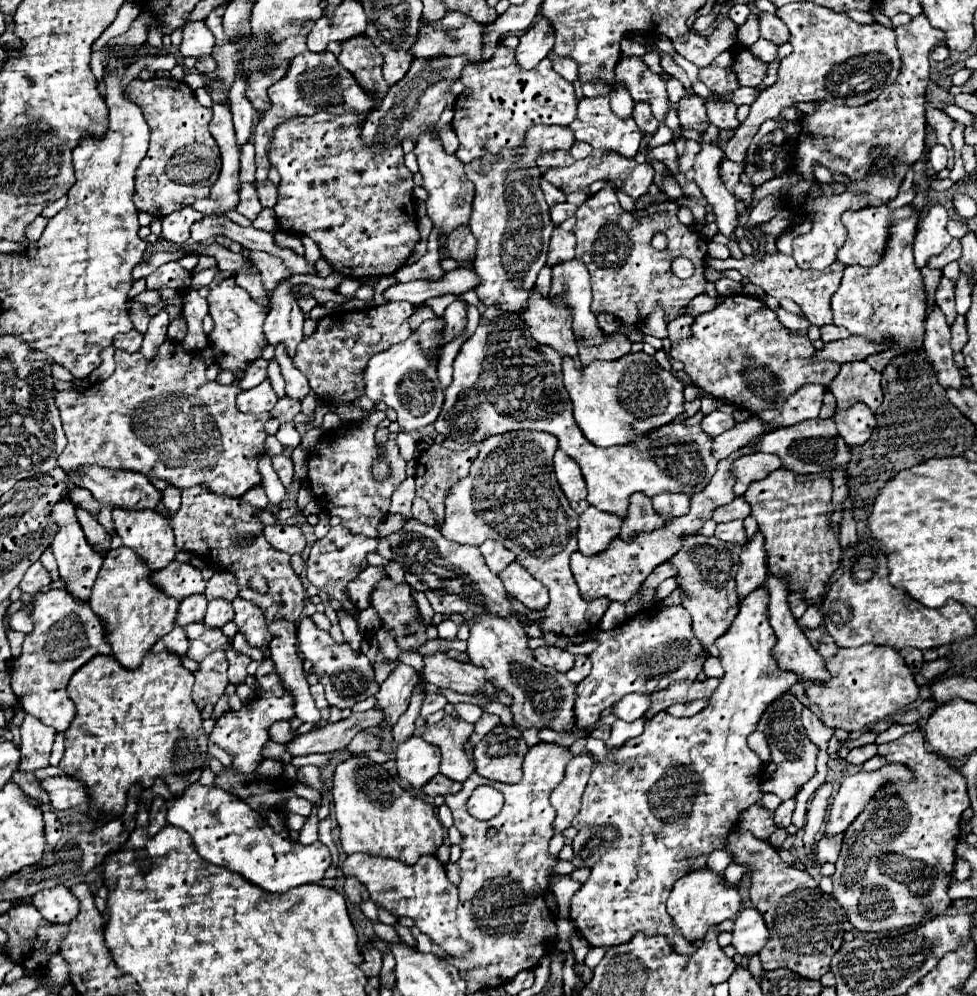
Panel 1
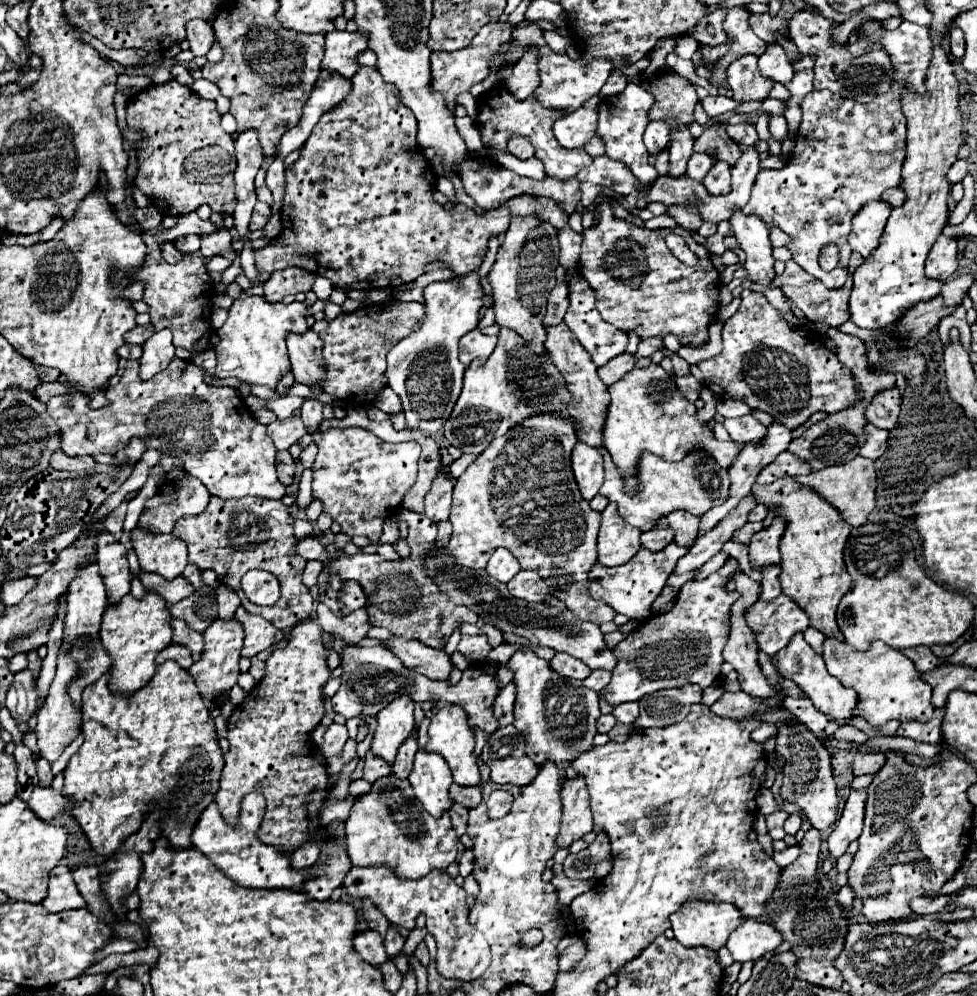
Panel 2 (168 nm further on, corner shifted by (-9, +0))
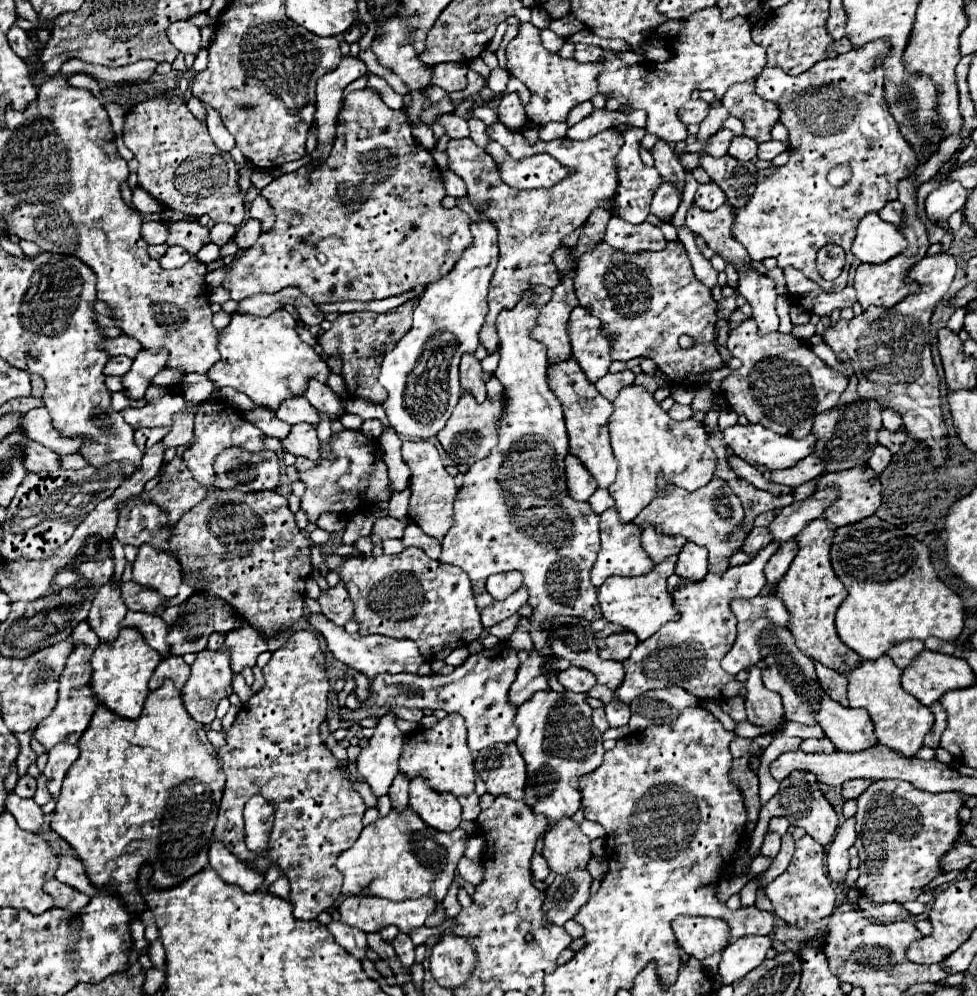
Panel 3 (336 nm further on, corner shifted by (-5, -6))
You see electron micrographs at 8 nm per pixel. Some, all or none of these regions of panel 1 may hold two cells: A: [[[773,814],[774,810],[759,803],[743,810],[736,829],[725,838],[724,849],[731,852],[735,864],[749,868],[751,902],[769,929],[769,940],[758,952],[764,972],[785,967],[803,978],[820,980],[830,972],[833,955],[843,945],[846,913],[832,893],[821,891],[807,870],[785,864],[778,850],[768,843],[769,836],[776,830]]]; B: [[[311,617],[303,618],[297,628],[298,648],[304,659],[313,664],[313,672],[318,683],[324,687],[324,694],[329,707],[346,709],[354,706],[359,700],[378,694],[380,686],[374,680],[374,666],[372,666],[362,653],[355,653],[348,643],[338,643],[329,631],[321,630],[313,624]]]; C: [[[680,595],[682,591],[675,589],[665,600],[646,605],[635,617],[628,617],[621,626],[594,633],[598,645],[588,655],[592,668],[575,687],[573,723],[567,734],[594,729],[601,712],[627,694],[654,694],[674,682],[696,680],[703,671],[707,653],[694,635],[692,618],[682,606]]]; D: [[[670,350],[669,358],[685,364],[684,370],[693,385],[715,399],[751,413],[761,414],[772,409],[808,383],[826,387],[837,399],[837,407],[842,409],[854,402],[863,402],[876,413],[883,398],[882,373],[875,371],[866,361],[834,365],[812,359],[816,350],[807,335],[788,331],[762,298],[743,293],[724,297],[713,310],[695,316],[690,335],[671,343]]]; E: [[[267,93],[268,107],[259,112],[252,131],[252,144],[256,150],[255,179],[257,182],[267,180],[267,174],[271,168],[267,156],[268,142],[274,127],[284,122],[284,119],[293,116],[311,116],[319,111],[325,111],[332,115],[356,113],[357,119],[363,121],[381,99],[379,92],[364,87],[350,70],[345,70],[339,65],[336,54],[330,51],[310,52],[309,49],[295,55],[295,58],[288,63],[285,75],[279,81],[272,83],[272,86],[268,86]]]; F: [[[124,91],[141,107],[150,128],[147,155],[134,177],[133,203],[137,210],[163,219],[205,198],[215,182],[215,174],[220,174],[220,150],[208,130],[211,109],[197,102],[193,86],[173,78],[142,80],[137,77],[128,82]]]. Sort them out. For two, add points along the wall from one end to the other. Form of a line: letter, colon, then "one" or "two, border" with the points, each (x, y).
A: two, border (736, 827), (745, 829), (760, 840), (767, 842)
B: one
C: one
D: two, border (840, 365), (833, 377), (827, 388)
E: one
F: one

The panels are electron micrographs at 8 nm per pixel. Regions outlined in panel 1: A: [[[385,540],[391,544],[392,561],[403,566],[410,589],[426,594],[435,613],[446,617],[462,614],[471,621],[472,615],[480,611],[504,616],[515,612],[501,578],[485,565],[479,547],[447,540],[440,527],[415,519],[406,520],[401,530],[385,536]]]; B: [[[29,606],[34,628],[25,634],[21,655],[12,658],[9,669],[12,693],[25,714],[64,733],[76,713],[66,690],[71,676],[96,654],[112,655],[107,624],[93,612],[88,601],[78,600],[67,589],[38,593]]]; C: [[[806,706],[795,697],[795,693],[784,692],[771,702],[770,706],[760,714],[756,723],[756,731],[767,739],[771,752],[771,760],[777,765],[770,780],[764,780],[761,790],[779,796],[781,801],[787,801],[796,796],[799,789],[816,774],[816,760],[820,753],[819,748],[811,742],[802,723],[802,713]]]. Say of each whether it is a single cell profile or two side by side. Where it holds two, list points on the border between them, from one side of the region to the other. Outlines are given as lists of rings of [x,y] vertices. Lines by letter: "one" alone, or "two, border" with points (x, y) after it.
A: one
B: one
C: one

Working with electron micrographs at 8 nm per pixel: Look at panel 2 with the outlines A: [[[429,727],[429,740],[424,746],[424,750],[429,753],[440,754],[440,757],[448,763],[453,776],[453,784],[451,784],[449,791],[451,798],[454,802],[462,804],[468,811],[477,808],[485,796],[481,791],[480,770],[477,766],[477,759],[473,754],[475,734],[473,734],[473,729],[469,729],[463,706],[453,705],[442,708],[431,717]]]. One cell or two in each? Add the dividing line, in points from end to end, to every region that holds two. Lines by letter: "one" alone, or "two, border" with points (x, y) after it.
A: two, border (453, 783), (464, 786), (480, 785)

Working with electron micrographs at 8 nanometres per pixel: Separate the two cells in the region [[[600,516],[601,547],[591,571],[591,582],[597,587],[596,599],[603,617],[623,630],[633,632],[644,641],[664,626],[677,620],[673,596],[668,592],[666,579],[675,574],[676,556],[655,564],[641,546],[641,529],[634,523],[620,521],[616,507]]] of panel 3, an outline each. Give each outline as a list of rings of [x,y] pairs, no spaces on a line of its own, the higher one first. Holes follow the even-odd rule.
[[[610,507],[600,516],[600,541],[601,547],[596,562],[591,571],[591,582],[595,587],[600,587],[610,576],[638,576],[651,572],[655,562],[650,560],[648,554],[641,546],[641,529],[634,523],[620,521],[616,507]]]
[[[676,556],[655,564],[651,572],[638,576],[610,576],[596,590],[596,599],[603,617],[612,624],[622,626],[623,630],[633,632],[638,641],[644,641],[664,626],[677,620],[673,596],[668,592],[666,579],[675,574]]]

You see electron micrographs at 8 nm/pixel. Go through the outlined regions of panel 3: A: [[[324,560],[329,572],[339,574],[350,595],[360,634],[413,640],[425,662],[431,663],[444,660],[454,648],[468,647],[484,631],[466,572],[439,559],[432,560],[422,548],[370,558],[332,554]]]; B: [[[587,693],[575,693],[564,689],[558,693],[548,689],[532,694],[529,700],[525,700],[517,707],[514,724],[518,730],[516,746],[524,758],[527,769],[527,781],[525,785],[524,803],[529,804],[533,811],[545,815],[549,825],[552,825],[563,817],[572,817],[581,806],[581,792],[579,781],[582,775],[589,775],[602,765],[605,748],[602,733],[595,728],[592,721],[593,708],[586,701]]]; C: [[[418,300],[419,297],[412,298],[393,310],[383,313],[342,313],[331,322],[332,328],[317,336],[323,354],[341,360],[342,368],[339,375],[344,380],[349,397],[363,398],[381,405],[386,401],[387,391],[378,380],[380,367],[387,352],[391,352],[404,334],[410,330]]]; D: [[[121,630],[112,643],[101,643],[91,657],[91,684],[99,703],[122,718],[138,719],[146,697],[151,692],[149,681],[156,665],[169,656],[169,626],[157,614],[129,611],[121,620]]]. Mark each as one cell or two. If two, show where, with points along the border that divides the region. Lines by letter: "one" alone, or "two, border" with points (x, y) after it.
A: one
B: one
C: one
D: two, border (121, 628), (124, 626), (135, 627), (145, 641), (162, 657)

